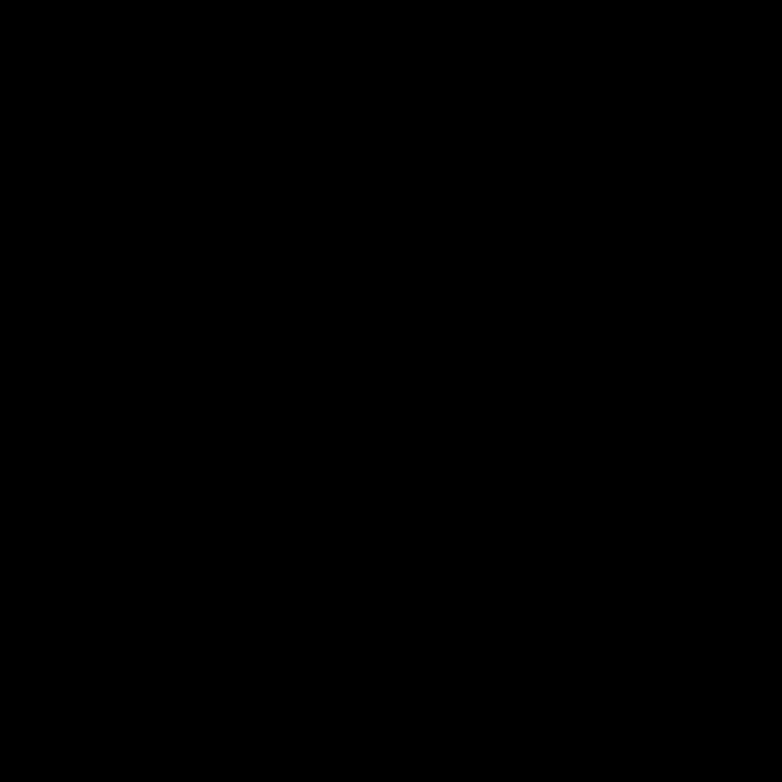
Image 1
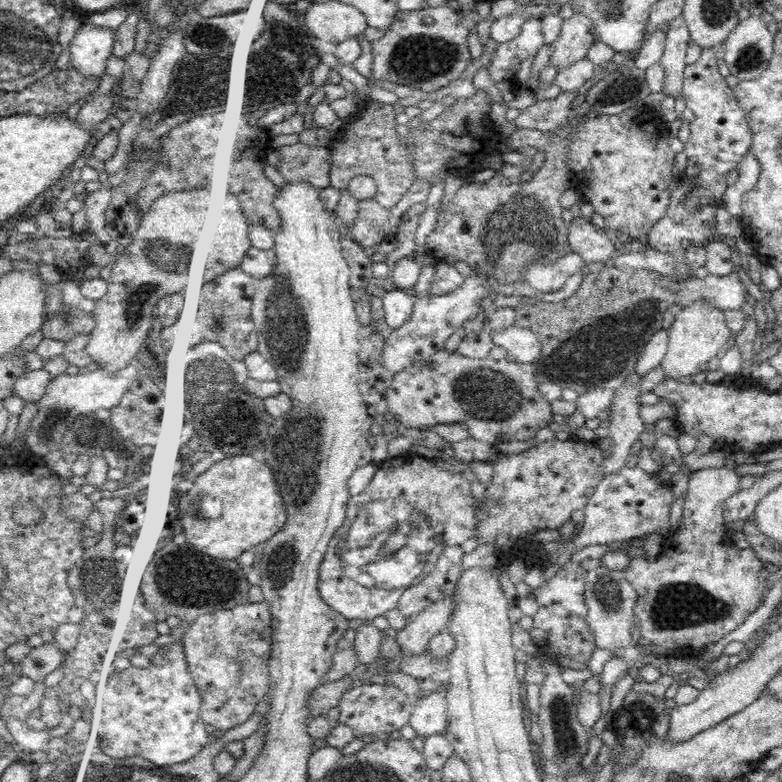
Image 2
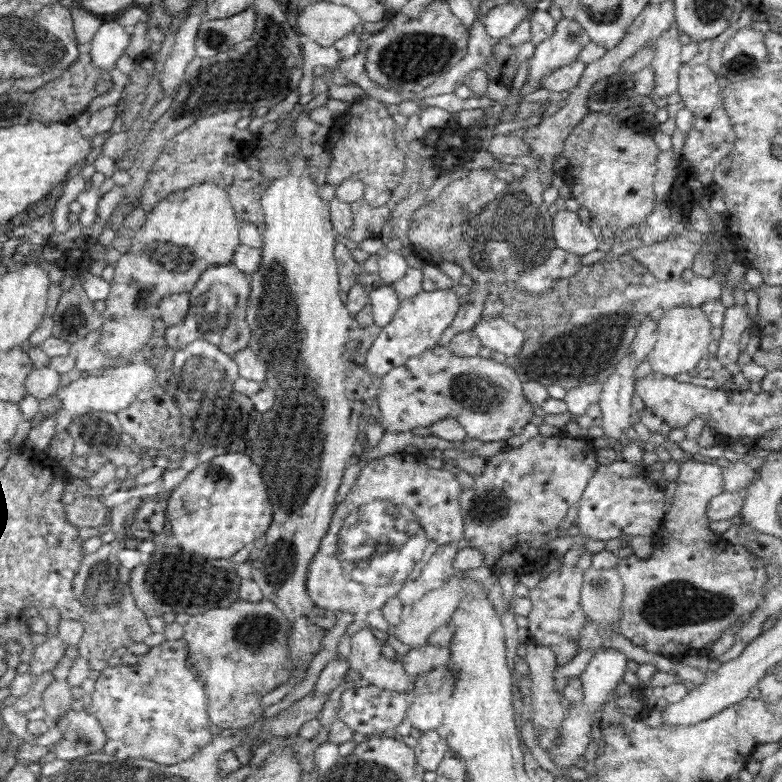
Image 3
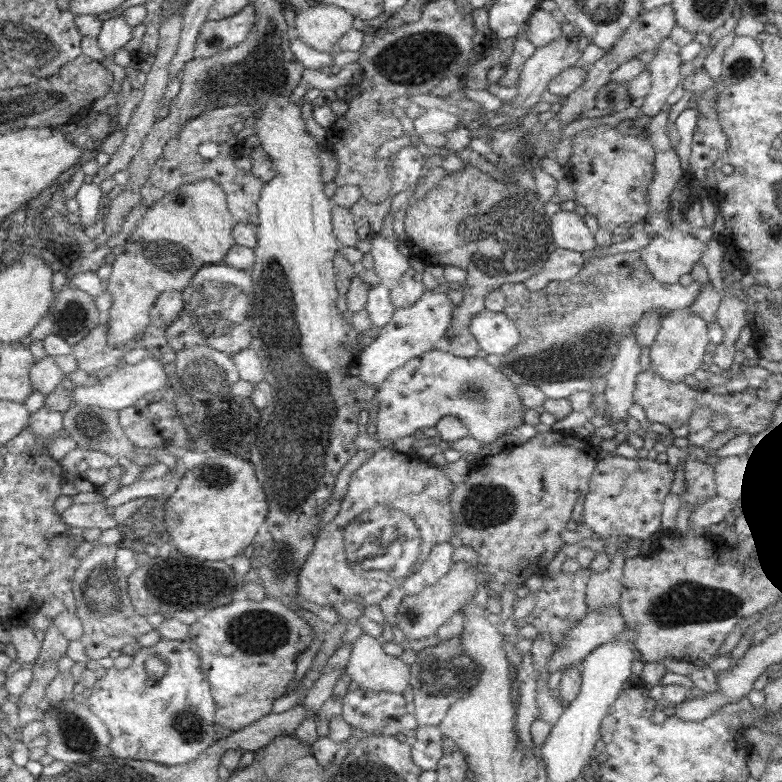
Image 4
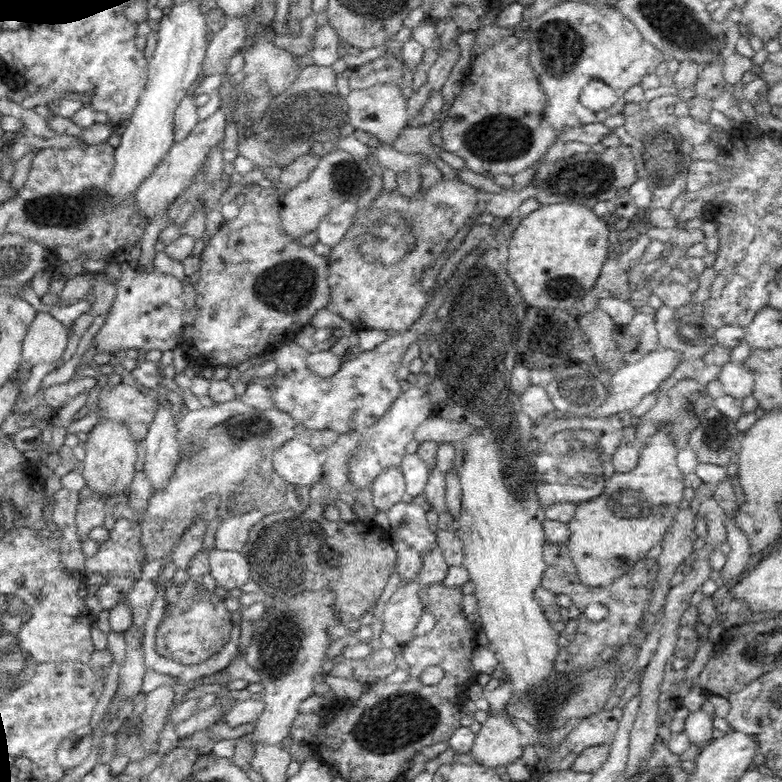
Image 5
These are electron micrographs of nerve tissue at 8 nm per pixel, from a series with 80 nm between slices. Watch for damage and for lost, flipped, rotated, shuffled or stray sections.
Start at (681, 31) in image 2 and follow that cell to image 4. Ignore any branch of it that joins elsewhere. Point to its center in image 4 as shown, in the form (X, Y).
(664, 66)

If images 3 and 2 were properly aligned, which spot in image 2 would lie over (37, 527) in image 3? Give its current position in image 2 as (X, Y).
(28, 525)

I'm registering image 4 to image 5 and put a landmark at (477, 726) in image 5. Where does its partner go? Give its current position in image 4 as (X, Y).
(337, 49)

